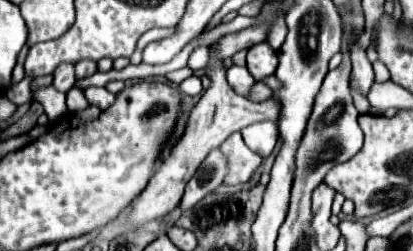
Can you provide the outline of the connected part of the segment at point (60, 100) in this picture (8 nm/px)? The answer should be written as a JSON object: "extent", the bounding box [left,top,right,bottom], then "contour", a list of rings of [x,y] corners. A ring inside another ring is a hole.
{"extent":[34,85,67,121],"contour":[[[53,85],[39,88],[34,93],[34,100],[43,105],[49,121],[57,121],[61,119],[61,115],[67,113],[67,105],[65,105],[65,93],[57,91]]]}

